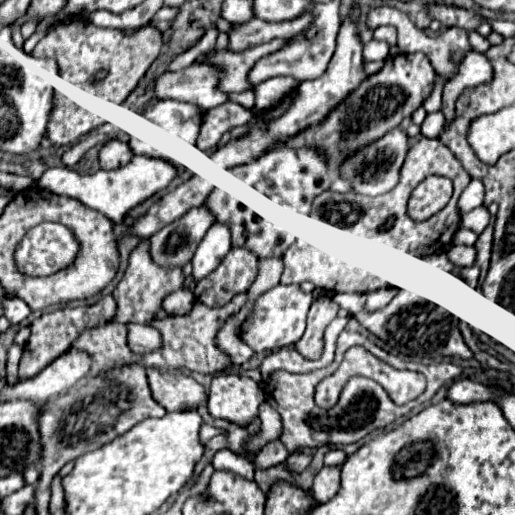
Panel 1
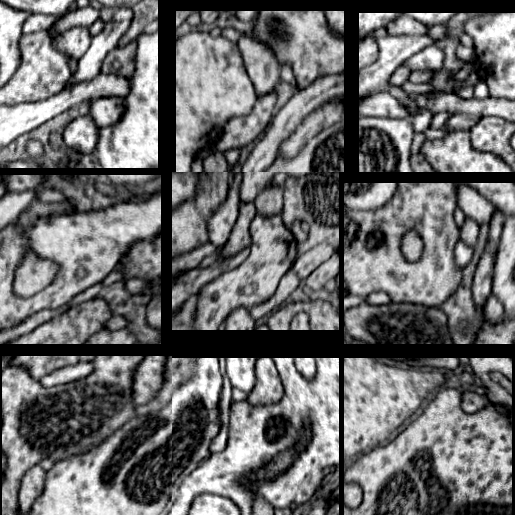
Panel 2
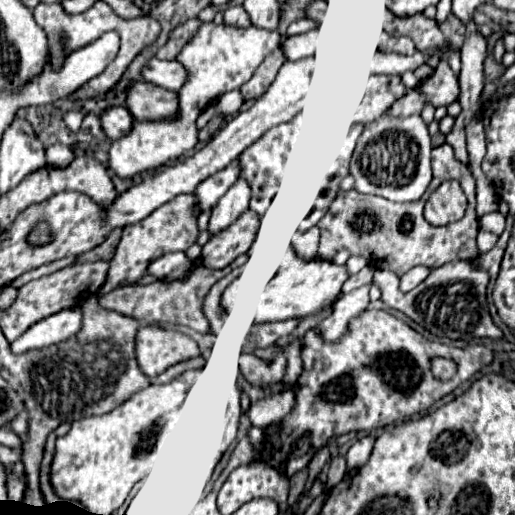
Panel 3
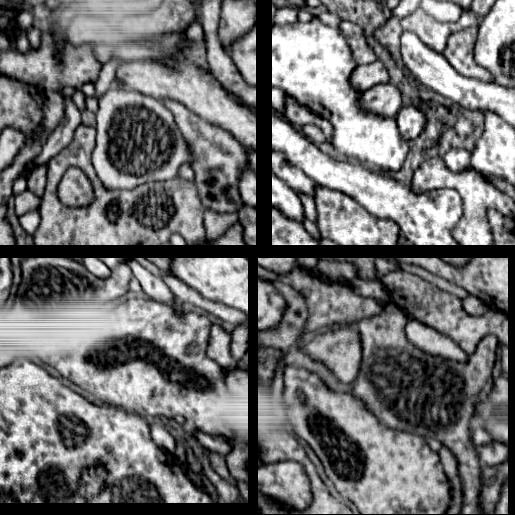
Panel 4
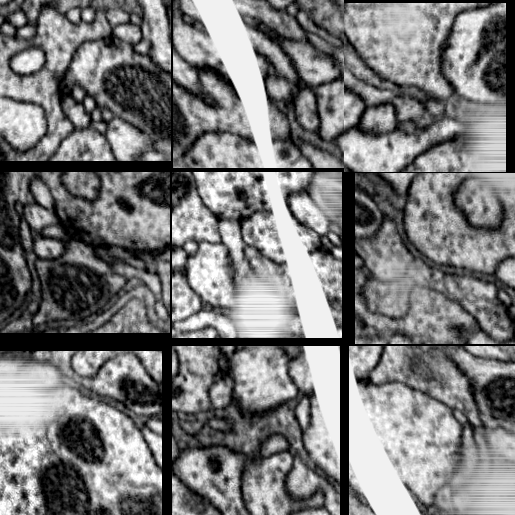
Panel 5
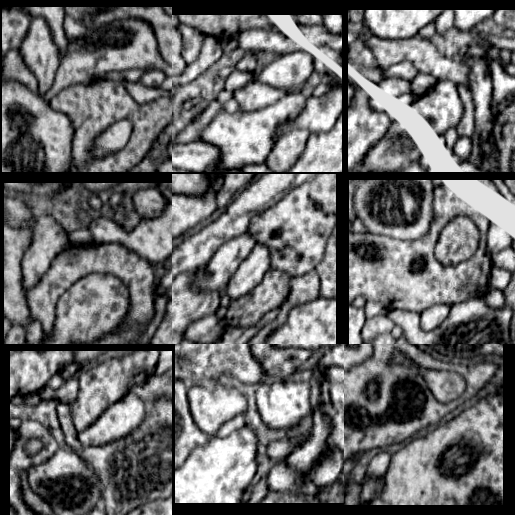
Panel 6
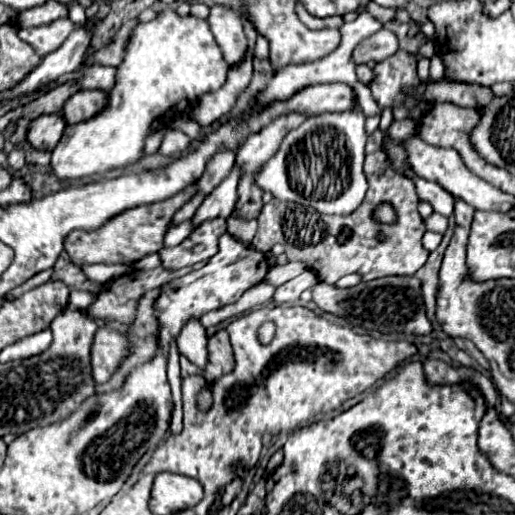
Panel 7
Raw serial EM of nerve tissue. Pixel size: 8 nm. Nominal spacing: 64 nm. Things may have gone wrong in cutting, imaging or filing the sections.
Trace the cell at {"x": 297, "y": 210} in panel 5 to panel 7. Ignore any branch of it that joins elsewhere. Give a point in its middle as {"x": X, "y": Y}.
{"x": 222, "y": 203}

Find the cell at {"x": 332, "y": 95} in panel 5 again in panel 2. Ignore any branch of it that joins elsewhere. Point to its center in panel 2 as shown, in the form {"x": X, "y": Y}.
{"x": 105, "y": 113}

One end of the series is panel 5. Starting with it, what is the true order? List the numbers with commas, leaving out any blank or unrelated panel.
5, 1, 6, 3, 4, 7, 2

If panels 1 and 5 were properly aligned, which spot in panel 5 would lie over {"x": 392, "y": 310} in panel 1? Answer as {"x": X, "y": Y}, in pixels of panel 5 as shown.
{"x": 106, "y": 271}

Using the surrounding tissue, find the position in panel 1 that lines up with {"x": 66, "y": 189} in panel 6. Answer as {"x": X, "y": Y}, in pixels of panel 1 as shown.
{"x": 29, "y": 140}

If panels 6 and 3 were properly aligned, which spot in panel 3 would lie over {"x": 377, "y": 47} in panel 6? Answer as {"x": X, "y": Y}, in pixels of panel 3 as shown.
{"x": 390, "y": 17}

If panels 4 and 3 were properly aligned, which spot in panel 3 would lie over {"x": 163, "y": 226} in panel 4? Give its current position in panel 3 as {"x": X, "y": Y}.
{"x": 357, "y": 238}

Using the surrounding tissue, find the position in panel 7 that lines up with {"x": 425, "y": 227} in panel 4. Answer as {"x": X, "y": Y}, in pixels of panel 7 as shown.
{"x": 34, "y": 246}

